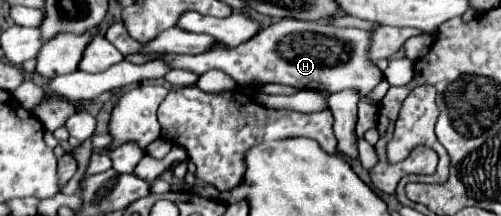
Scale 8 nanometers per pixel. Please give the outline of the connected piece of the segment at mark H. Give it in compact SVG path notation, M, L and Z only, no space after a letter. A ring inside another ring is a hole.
M280 19L270 27L256 33L256 37L232 49L212 49L200 55L162 55L170 69L186 69L196 75L204 75L212 69L230 75L236 85L252 83L282 83L296 89L326 89L330 93L354 87L362 97L380 81L380 69L368 61L370 37L362 29L338 29L322 21L298 21Z

